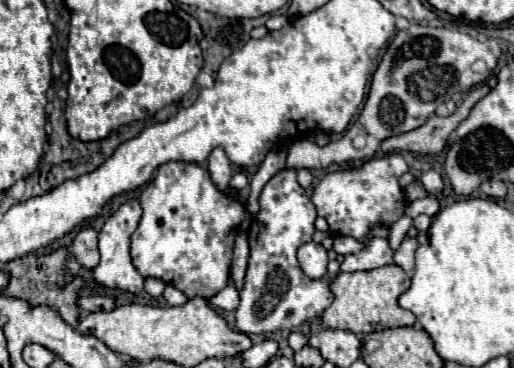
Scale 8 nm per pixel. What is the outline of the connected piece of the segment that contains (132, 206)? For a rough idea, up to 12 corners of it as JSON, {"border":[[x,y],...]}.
{"border":[[138,199],[114,211],[98,233],[94,281],[140,293],[130,237],[142,219]]}

